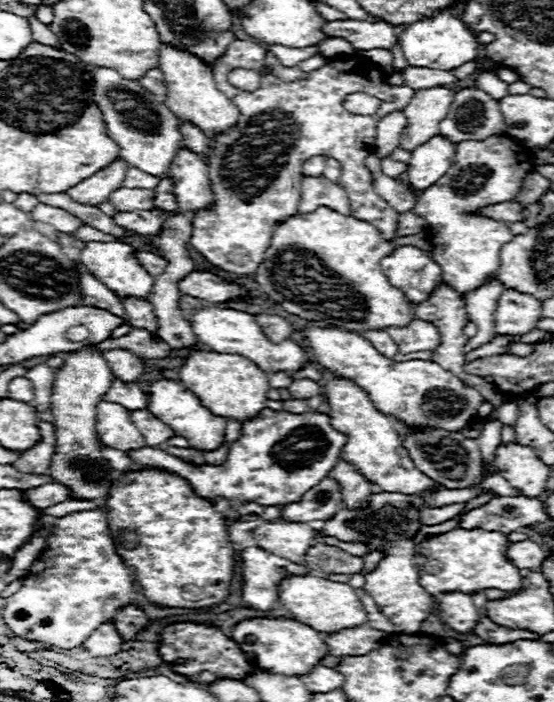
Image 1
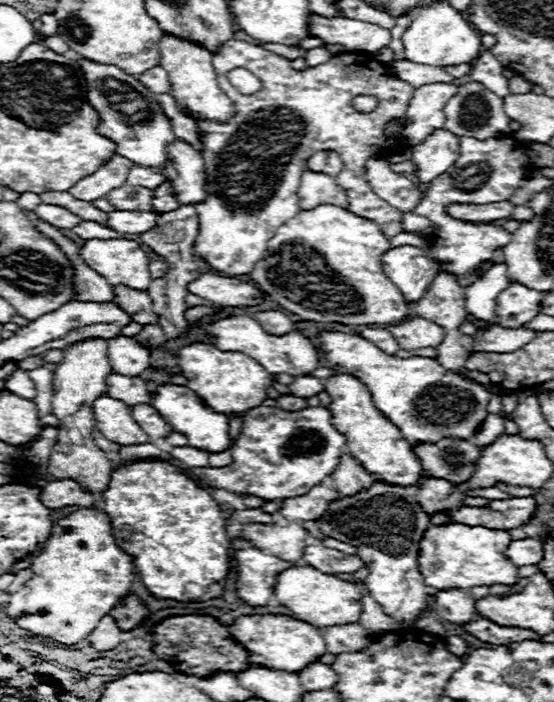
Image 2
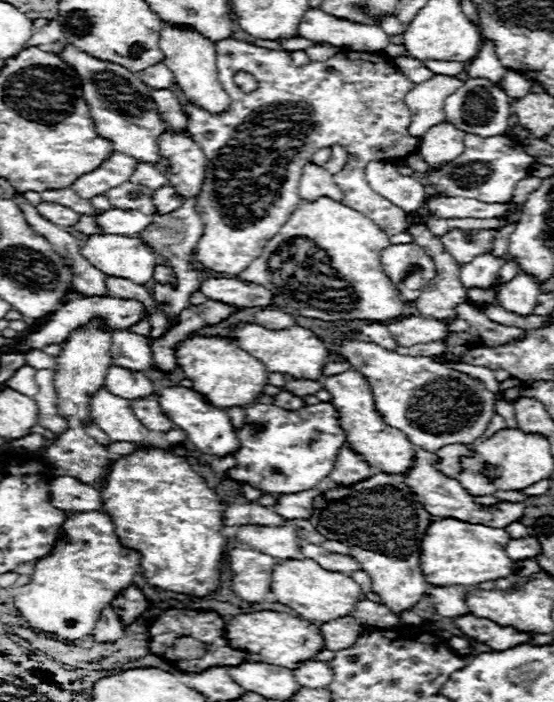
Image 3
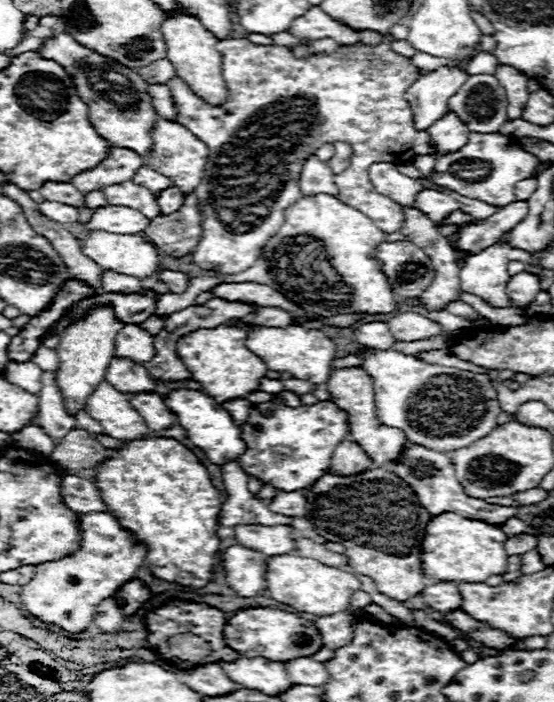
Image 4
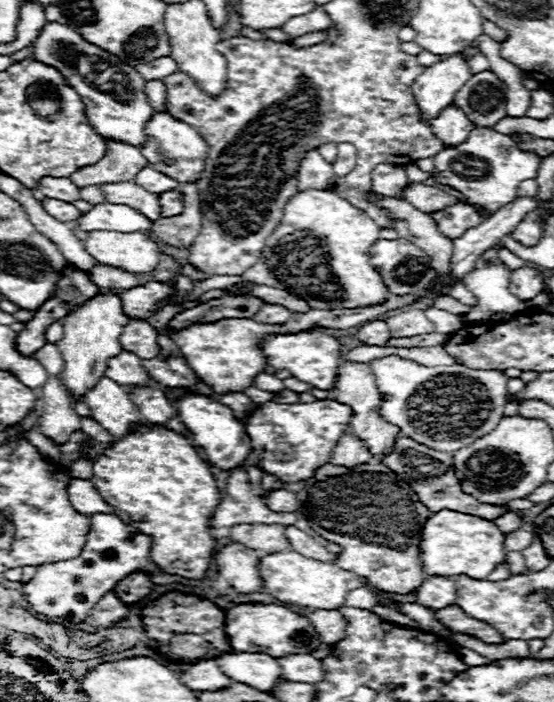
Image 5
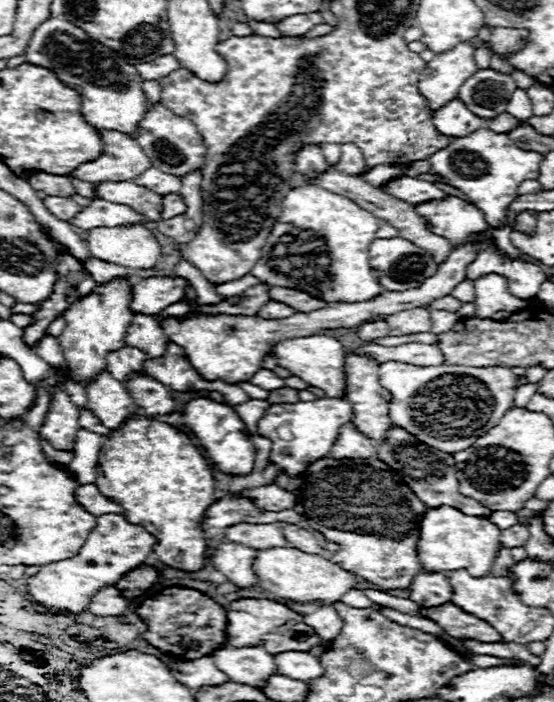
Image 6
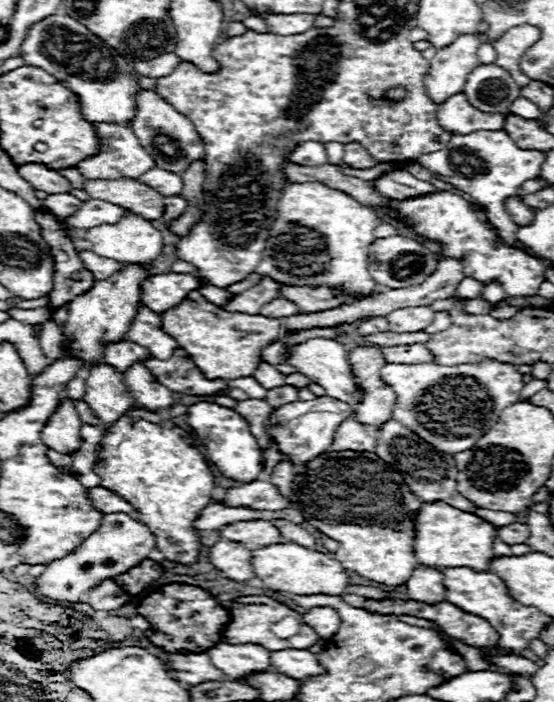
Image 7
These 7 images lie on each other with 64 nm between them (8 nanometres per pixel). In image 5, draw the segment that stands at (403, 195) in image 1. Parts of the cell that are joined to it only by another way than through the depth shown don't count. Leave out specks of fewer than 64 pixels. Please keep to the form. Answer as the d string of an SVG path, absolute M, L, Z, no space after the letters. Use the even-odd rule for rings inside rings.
M378 164L372 170L372 188L384 196L398 196L402 184L408 184L406 172L394 164Z

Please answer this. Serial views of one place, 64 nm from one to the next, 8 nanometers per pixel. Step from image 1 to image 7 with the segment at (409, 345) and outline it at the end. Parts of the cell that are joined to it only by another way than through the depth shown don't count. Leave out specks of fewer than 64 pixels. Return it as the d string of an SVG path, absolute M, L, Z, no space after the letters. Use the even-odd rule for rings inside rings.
M408 306L390 312L386 318L392 332L420 332L434 320L434 314L430 306Z

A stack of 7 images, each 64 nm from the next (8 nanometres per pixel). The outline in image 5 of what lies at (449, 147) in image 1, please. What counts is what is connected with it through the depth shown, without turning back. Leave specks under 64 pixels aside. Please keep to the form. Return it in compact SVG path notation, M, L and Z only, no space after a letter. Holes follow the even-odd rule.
M450 104L432 120L432 128L434 128L434 134L440 140L446 140L446 146L450 146L466 140L468 132L474 130L474 122L468 120L462 108L458 108L456 104Z

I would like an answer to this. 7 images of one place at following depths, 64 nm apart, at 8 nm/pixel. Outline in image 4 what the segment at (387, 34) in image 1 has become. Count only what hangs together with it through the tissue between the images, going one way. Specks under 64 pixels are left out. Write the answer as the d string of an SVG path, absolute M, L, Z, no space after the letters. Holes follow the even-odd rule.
M312 6L310 12L306 12L304 16L296 18L288 32L296 38L312 38L312 40L320 40L320 38L334 38L338 44L356 44L356 42L366 42L366 44L378 44L380 36L376 32L352 32L350 28L346 28L344 24L338 24L336 20L332 20L326 12L320 10L320 6Z

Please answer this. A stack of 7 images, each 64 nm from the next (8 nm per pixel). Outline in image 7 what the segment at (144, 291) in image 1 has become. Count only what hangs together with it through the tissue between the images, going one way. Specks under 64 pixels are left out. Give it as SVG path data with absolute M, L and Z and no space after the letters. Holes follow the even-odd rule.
M128 212L120 222L116 224L100 224L88 230L86 240L92 242L92 250L102 258L112 258L122 264L150 264L162 250L162 234L158 228L152 226L150 220L142 218L136 212Z

